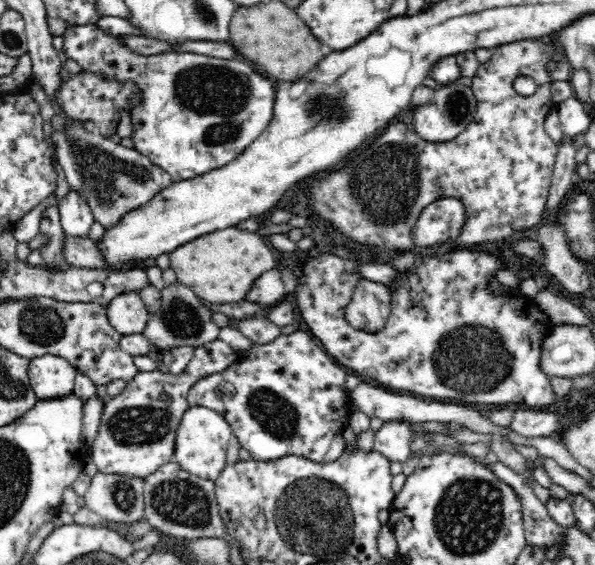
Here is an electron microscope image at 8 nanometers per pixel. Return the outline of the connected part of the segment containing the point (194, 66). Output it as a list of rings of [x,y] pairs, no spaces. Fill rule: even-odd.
[[[96,23],[68,25],[63,34],[63,51],[83,69],[116,82],[133,82],[139,90],[139,103],[129,108],[132,118],[133,148],[163,168],[173,182],[190,180],[211,170],[222,168],[248,148],[272,121],[275,81],[259,72],[242,58],[214,58],[189,52],[142,55],[126,47],[118,35],[104,33]]]

